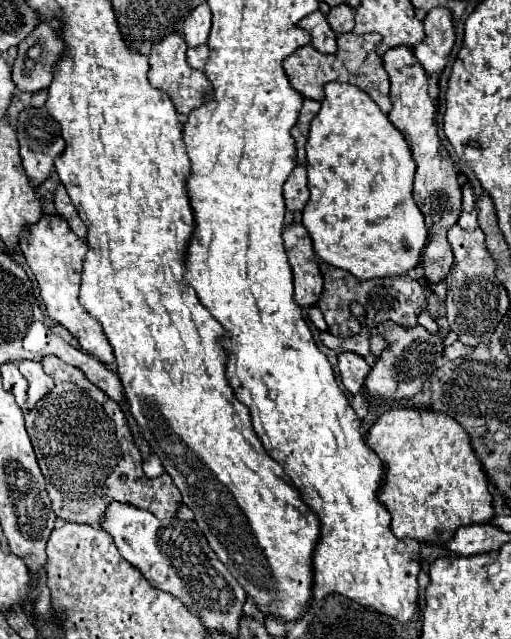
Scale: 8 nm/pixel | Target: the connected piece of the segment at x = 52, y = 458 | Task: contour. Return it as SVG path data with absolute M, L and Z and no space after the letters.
M46 356L42 360L42 368L48 376L56 380L56 386L36 404L34 410L24 414L24 420L40 470L46 478L46 492L52 500L54 514L66 522L98 526L102 522L102 516L106 514L106 504L110 504L110 500L118 500L124 504L132 504L136 508L144 508L152 512L156 518L176 516L182 504L182 496L178 488L174 486L170 476L168 480L152 480L144 476L140 450L134 444L126 416L120 410L118 402L110 400L110 396L94 388L94 384L90 384L90 380L80 372L80 368L68 366L56 356Z

